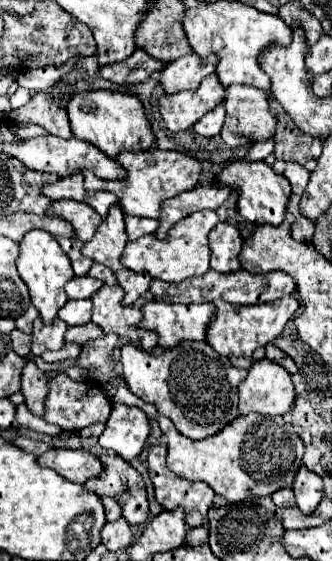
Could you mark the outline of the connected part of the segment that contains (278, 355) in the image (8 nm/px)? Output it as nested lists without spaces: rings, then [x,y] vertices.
[[[273,344],[267,346],[267,358],[269,358],[271,362],[283,366],[285,370],[289,370],[289,374],[297,374],[297,366],[295,366],[295,362],[291,360],[291,356],[287,356],[287,354],[285,354],[283,350],[279,350],[277,346],[273,346]]]

